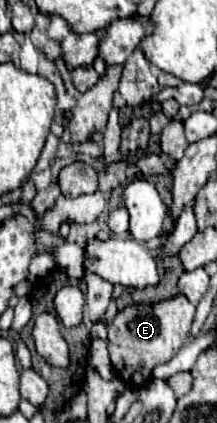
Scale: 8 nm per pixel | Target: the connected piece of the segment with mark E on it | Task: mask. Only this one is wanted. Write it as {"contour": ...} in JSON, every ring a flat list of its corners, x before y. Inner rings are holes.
{"contour":[[184,296,158,302,156,306,128,306,126,310,118,312,108,328,108,350,114,370,124,370,122,378,134,388,142,386,150,378,148,370,154,370,158,364,166,364,188,342,194,312,196,306],[130,370,134,370,134,374,130,374]]}

